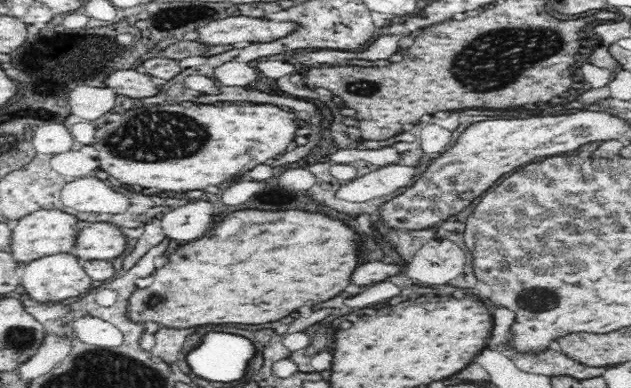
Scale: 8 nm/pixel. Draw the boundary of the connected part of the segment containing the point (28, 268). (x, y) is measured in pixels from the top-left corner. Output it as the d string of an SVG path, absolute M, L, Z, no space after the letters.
M60 252L56 255L46 255L41 259L29 262L21 269L21 285L26 289L30 299L36 303L58 303L76 300L84 296L92 280L84 271L78 256L70 252Z

